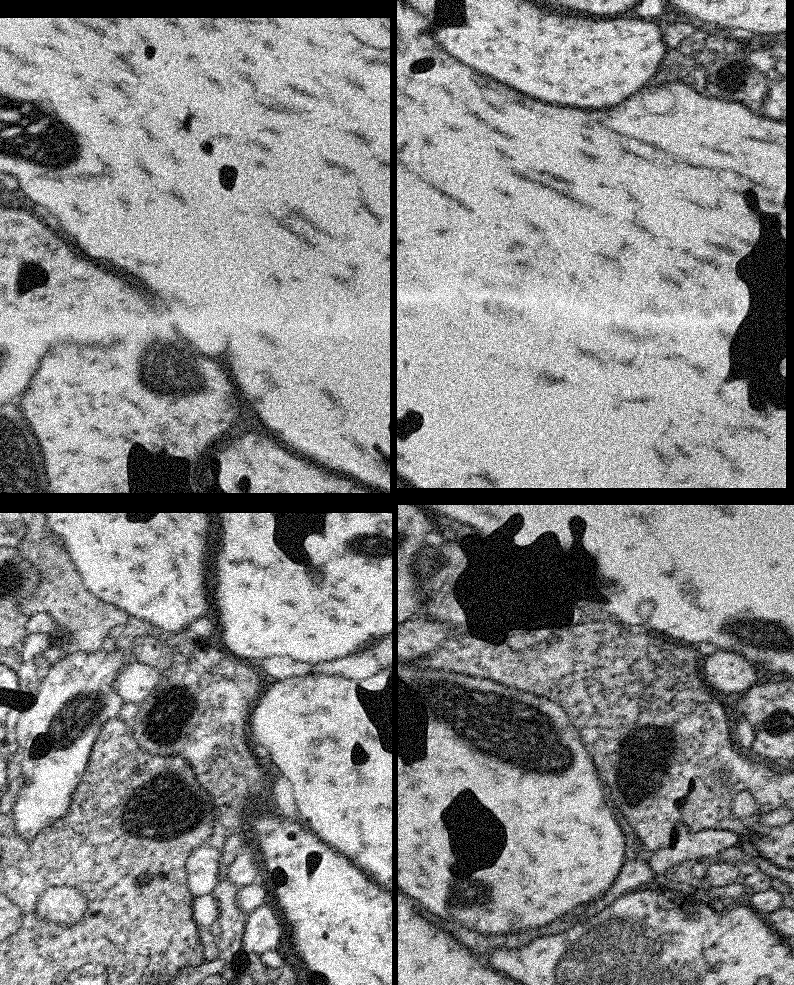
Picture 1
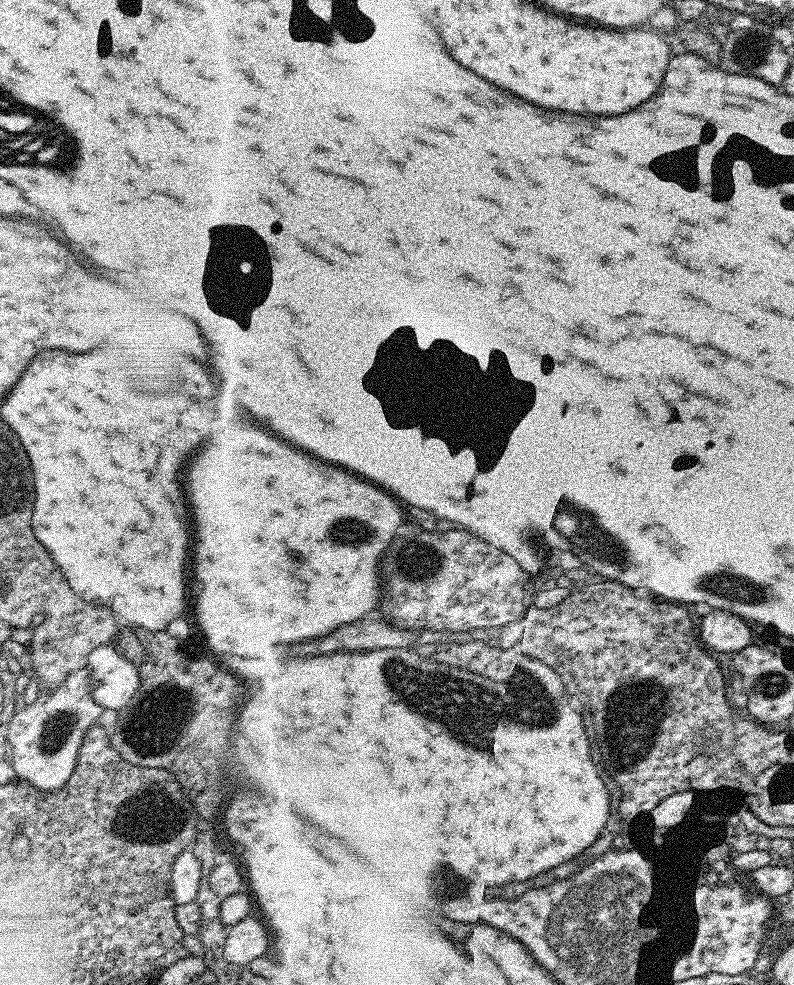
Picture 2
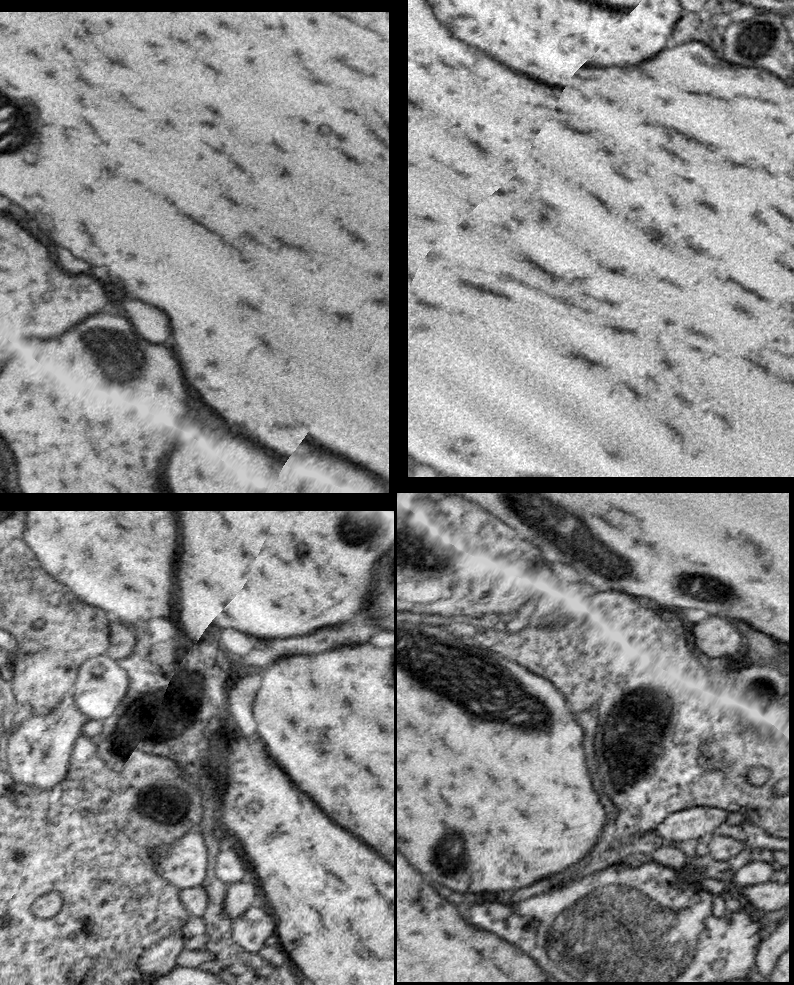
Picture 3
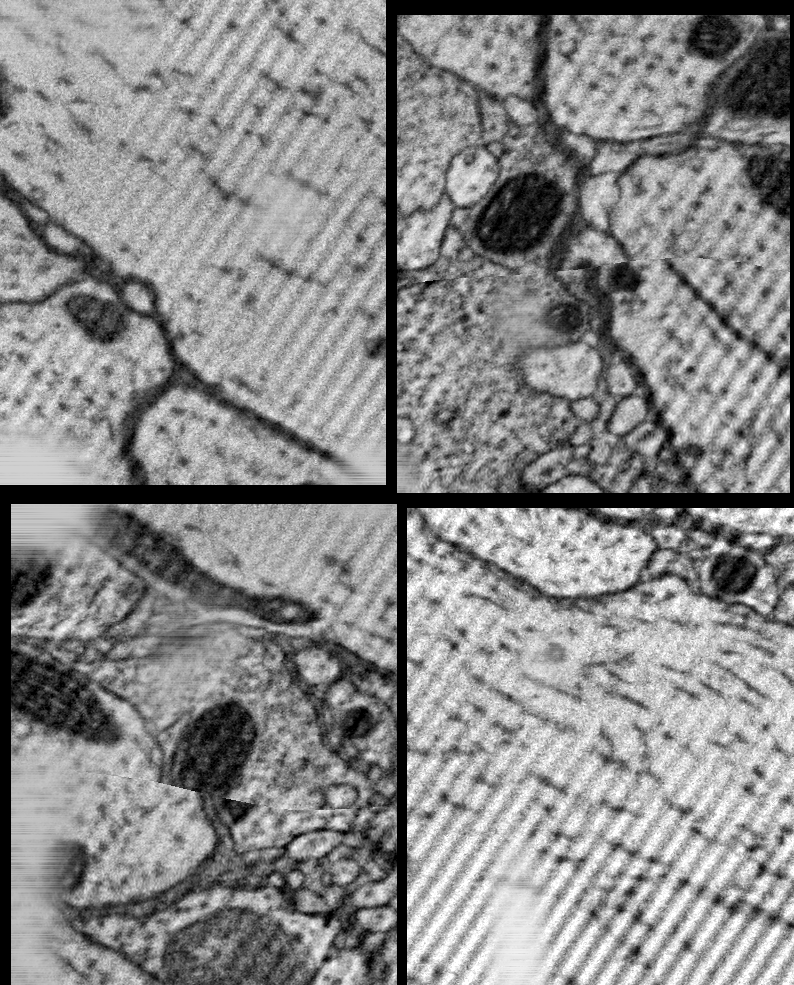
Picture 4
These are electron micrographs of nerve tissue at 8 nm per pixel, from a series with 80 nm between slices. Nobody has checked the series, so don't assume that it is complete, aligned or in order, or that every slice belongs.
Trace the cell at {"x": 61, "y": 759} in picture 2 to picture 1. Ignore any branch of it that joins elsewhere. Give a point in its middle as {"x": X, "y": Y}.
{"x": 76, "y": 698}

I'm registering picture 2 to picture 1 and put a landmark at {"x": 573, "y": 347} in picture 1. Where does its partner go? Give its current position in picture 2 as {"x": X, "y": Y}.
{"x": 568, "y": 362}

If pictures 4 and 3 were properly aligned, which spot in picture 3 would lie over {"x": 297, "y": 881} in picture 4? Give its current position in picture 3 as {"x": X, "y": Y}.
{"x": 674, "y": 858}

